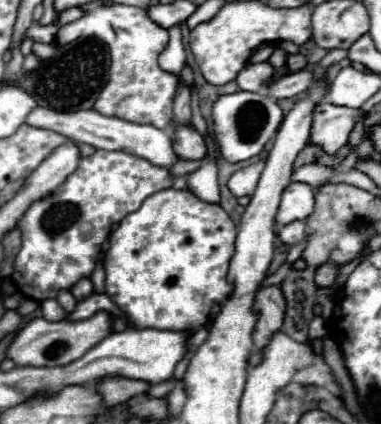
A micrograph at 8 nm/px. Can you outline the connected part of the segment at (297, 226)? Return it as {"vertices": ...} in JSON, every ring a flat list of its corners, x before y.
{"vertices":[[292,221,280,229,280,239,286,245,294,245,306,237,306,223,304,221]]}

